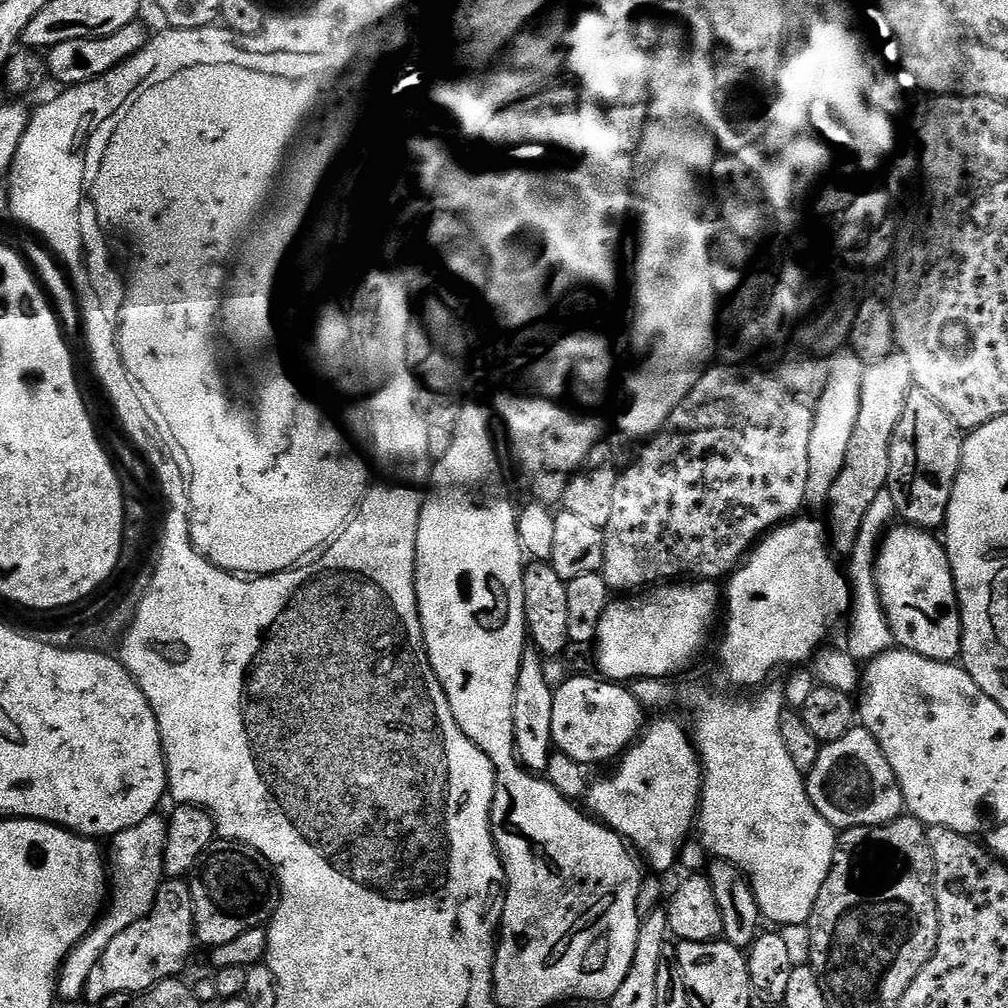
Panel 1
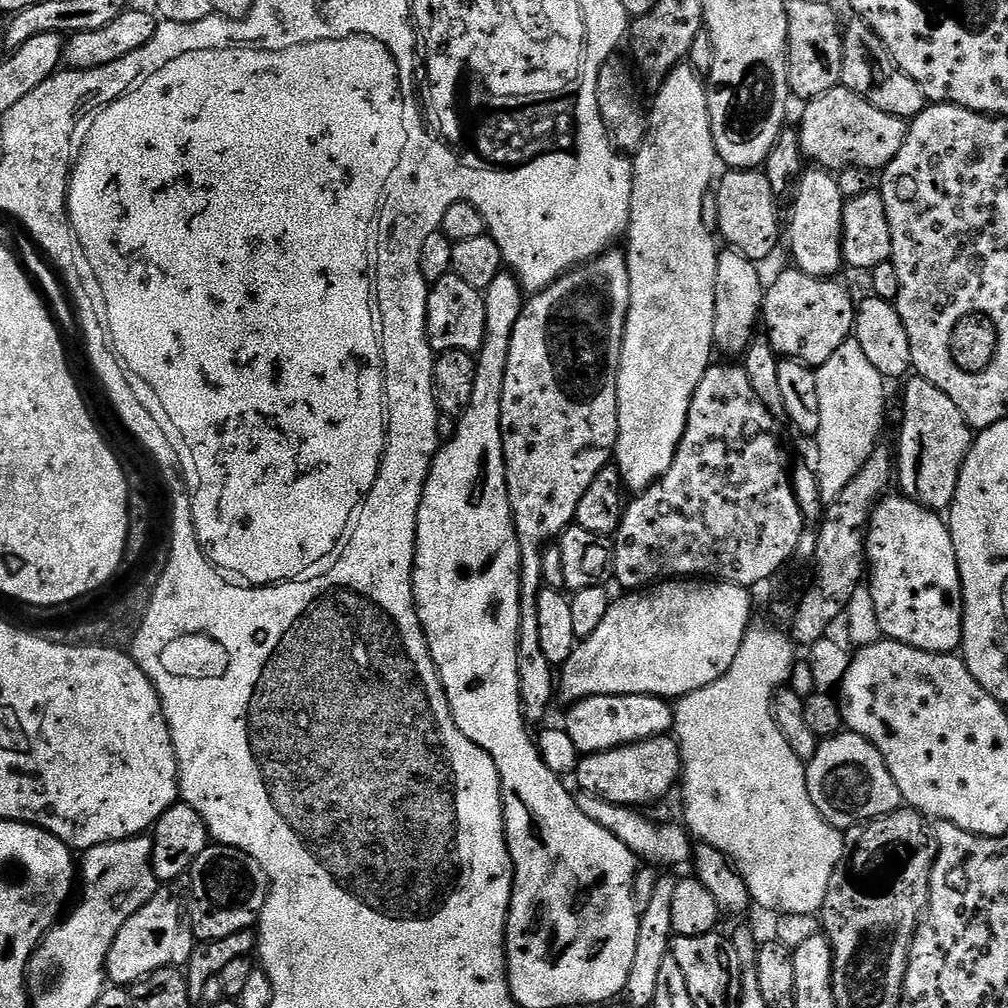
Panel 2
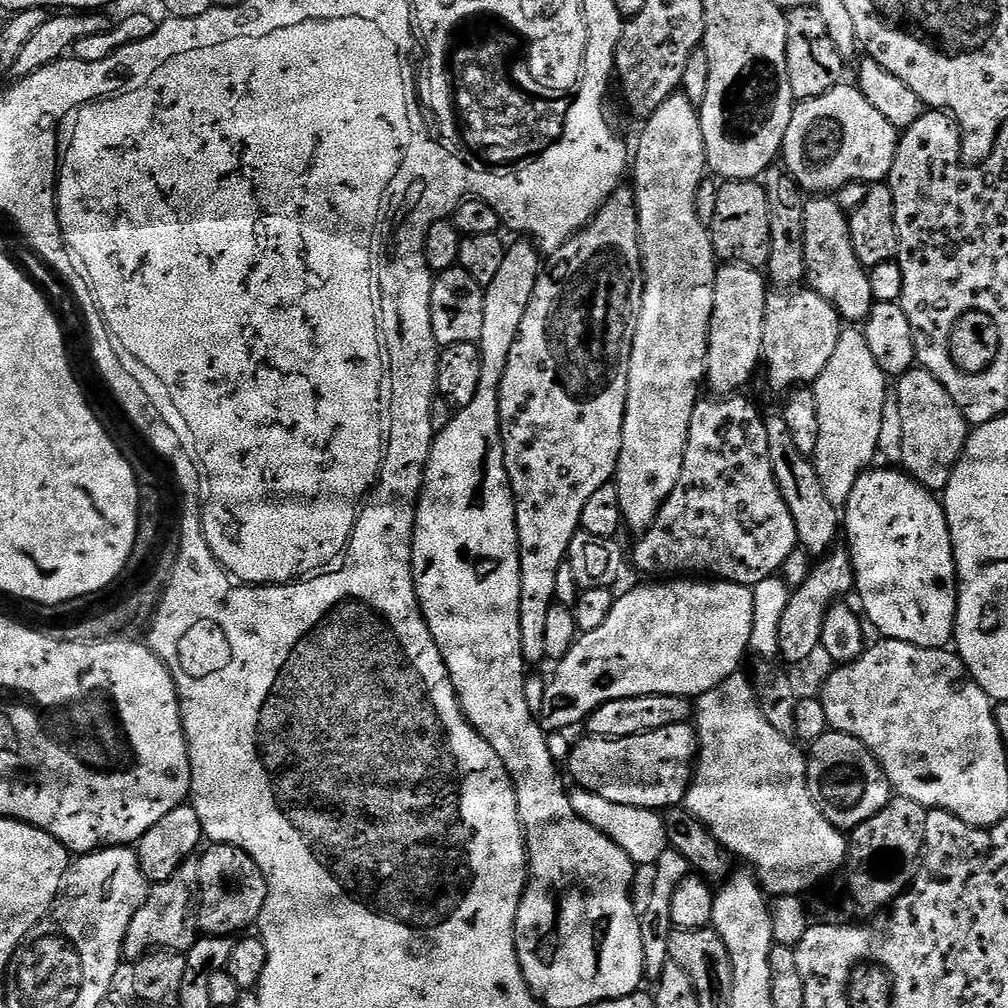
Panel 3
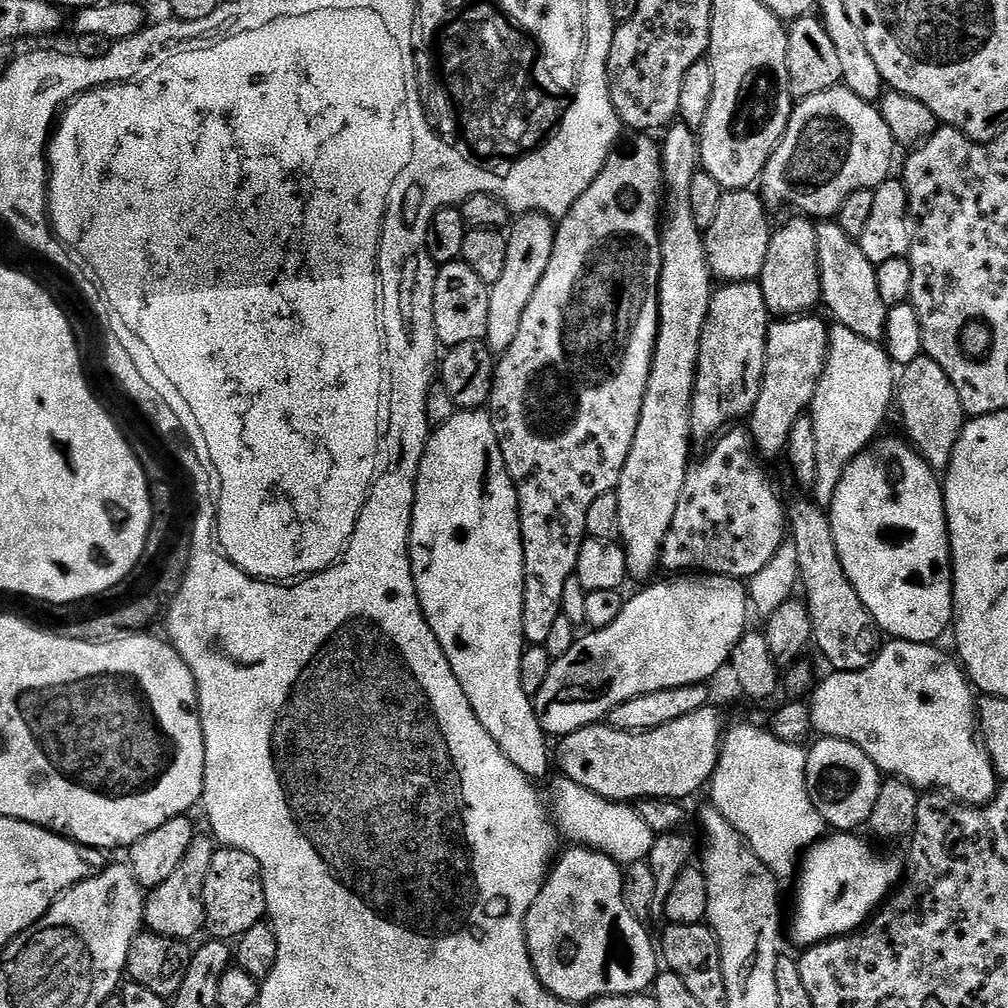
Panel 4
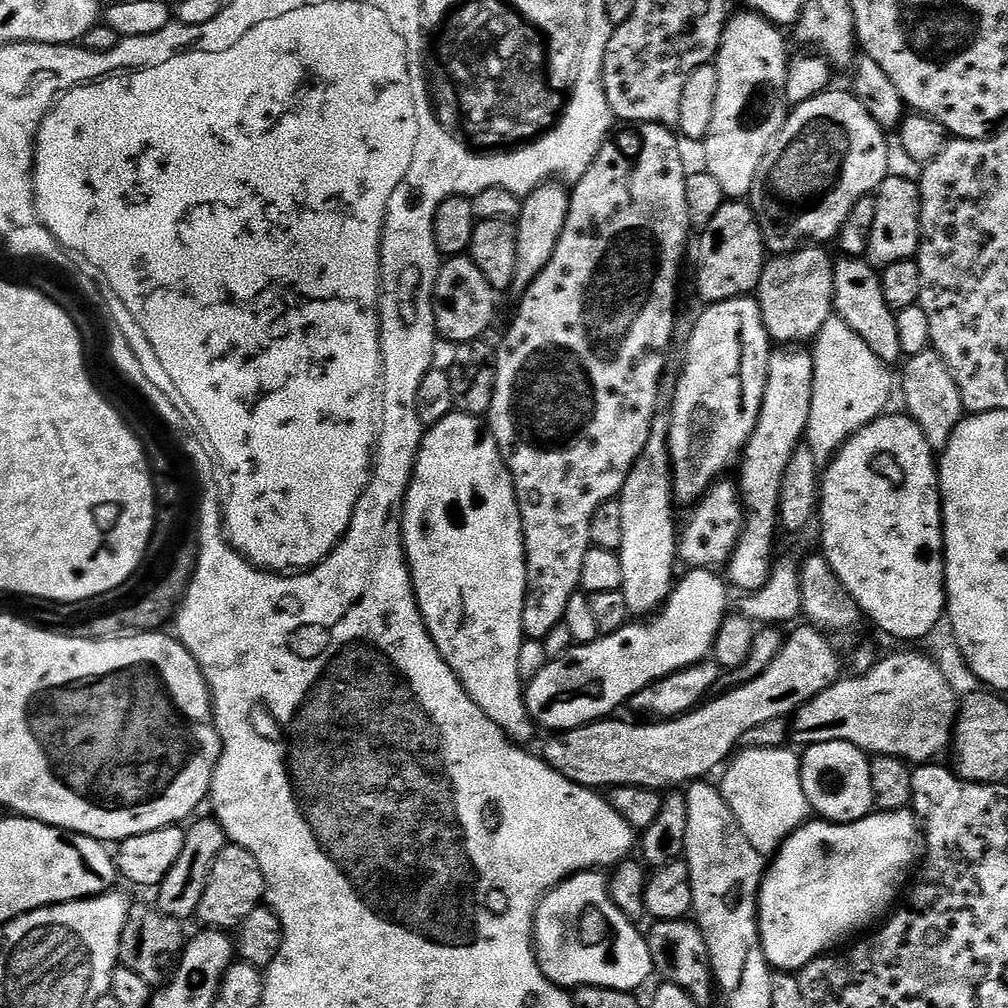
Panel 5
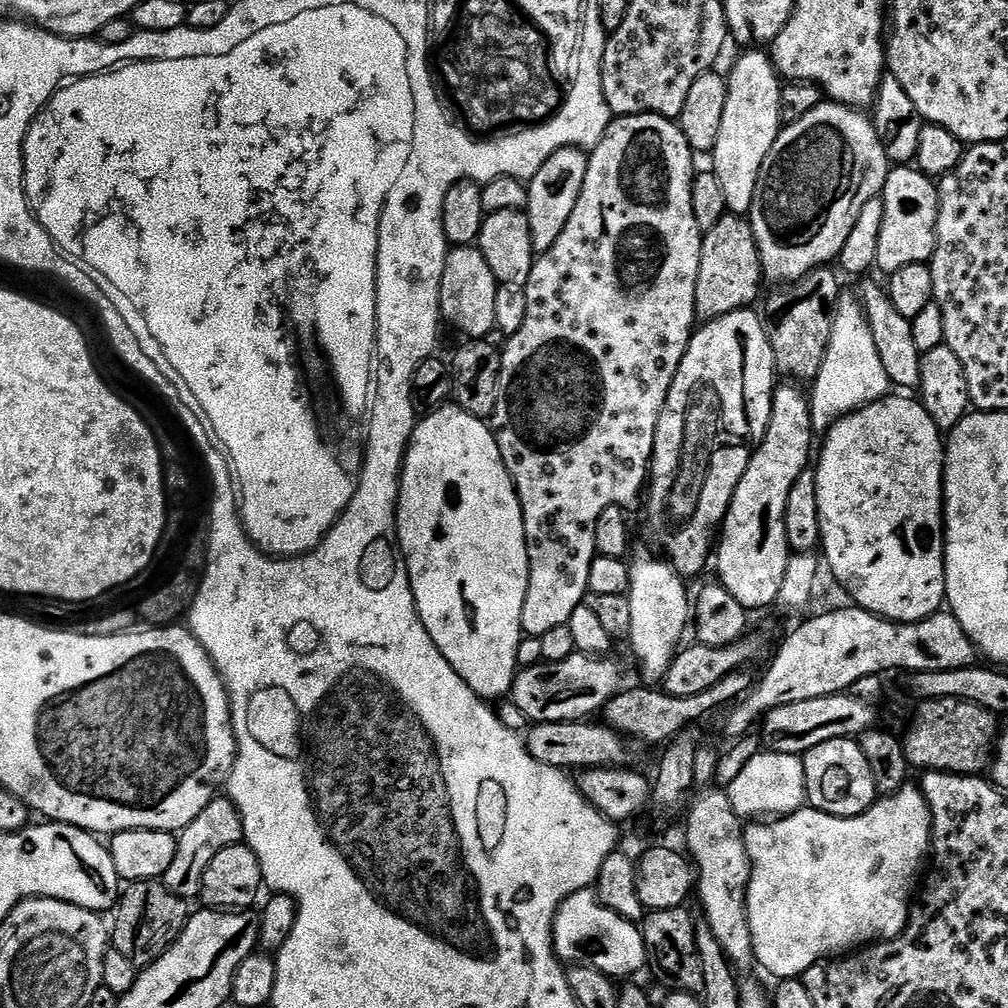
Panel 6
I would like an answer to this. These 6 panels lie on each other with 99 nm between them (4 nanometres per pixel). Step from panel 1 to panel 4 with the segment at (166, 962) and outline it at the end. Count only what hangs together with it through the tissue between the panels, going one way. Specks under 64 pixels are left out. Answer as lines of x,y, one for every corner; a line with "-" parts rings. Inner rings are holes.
198,834
190,842
190,850
186,850
182,862
178,862
174,874
166,878
154,889
147,893
144,902
143,927
150,932
157,932
175,940
192,942
199,932
205,931
204,927
204,887
206,874
210,870
210,862
214,859
217,845
213,837
208,834

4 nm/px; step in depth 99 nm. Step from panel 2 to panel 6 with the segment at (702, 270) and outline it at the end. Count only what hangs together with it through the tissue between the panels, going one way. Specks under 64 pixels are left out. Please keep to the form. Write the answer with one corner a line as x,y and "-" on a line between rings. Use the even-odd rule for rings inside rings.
644,556
641,560
631,561
628,573
630,586
627,598
630,602
630,634
627,643
632,643
632,652
640,663
640,676
645,685
656,686
663,681
664,675
674,662
676,653
682,647
680,639
690,628
690,596
685,577
672,569
667,559
651,560

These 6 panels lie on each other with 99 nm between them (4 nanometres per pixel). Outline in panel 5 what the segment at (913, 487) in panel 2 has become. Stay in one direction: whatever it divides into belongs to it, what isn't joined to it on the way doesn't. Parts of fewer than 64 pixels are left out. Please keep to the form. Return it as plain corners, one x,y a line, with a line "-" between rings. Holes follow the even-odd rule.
934,350
907,357
903,368
904,404
908,407
905,408
907,415
911,416
915,424
926,434
933,450
943,450
950,442
950,434
954,434
954,430
966,415
958,382
950,366
946,366
944,359

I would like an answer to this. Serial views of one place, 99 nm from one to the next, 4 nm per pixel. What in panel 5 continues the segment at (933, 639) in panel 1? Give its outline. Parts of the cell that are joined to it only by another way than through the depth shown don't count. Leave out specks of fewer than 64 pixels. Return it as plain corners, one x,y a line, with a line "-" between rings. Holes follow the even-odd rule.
885,414
870,422
858,434
854,434
847,440
839,452
832,457
830,463
823,469
820,481
820,503
818,505
818,519
821,522
821,534
819,543
824,546
822,555
828,560
834,574
842,582
842,586
854,598
854,602
860,607
861,613
868,616
888,636
896,640
920,640
928,636
940,620
946,616
946,589
944,586
944,515
940,513
940,474
938,471
938,456
930,446
926,434
915,424
912,417
907,414
891,416

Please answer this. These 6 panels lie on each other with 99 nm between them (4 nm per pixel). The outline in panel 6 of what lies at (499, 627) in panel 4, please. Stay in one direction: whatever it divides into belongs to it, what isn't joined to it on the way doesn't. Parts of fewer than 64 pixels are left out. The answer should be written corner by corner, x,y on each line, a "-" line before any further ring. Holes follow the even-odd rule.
445,402
434,409
428,416
419,417
412,437
408,440
408,449
404,452
404,464
400,468
400,493
396,503
396,542
404,555
404,565
410,578
410,586
414,594
414,602
418,614
422,618
422,626
426,626
426,634
434,638
434,646
450,662
454,674
474,690
481,700
493,702
499,696
507,697
516,680
518,665
518,648
522,639
522,602
526,602
526,586
528,585
528,547
524,533
524,515
520,499
512,476
502,462
502,454
498,450
498,442
487,423
479,420
474,414
456,407
455,403

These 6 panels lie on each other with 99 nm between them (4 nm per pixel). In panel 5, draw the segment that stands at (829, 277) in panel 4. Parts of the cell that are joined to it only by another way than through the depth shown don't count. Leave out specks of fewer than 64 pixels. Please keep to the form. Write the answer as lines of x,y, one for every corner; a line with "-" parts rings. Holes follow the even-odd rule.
840,258
836,260
836,273
834,274
836,286
835,315
847,322
850,330
878,354
882,363
895,366
901,363
904,356
904,347
900,341
900,331
896,325
896,313
886,302
882,294
880,272
873,268
864,258

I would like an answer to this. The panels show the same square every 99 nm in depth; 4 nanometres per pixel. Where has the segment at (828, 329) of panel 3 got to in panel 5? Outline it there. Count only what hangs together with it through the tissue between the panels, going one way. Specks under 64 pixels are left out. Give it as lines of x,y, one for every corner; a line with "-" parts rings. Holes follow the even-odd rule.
780,346
773,351
771,358
768,360
768,381
764,387
764,401
762,402
762,410
760,417
756,423
756,429
751,438
748,439
747,446
744,447
742,459
739,461
738,469
740,468
740,476
738,475
738,483
740,486
740,497
744,499
744,511
746,519
744,522
744,533
740,535
738,546
734,550
731,560
726,565
726,571
732,575
731,583
741,588
740,592
749,594
759,591
760,588
766,586
768,577
771,575
774,565
774,557
772,558
772,547
776,544
776,528
778,532
778,521
780,519
780,495
782,494
782,480
786,478
786,468
790,466
790,458
796,453
797,448
801,447
802,441
805,439
808,423
810,422
810,398
814,390
814,358
811,351
804,346

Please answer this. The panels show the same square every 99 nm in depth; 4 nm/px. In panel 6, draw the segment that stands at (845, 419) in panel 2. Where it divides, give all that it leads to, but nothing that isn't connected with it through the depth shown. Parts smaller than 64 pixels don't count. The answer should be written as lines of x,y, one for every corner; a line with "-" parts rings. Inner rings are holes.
841,295
836,303
826,358
822,358
822,366
811,388
812,431
816,434
827,433
832,423
847,412
857,412
859,408
889,395
890,381
886,366
882,366
882,358
878,358
878,346
874,346
874,334
870,334
864,306
855,295

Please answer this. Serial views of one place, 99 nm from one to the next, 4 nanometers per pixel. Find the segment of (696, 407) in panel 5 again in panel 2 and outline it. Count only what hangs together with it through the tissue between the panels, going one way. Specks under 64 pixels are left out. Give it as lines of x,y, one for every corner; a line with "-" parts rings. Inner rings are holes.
724,250
716,258
716,293
714,294
714,338
715,347
730,355
739,357
754,339
754,333
762,320
764,311
765,281
760,281
757,261
746,258
741,252

